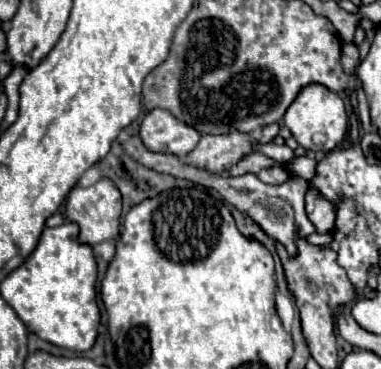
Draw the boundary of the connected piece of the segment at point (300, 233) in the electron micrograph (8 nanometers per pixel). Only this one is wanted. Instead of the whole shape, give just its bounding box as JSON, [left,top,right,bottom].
[123,135,315,257]

